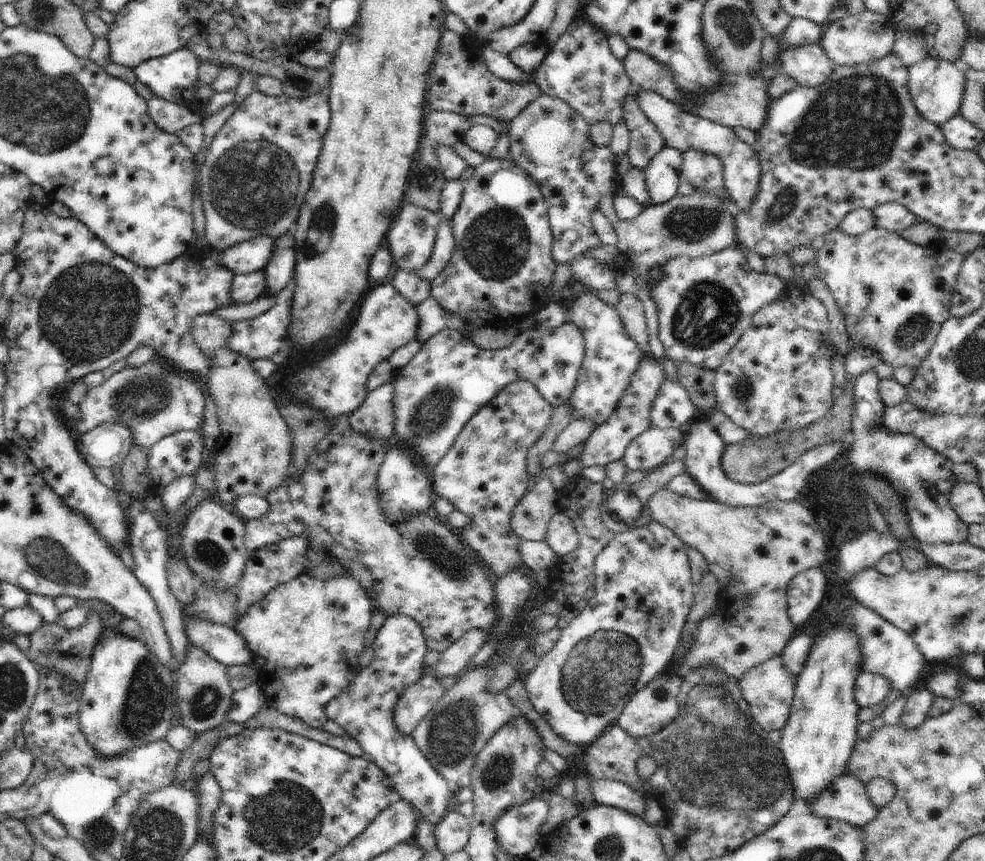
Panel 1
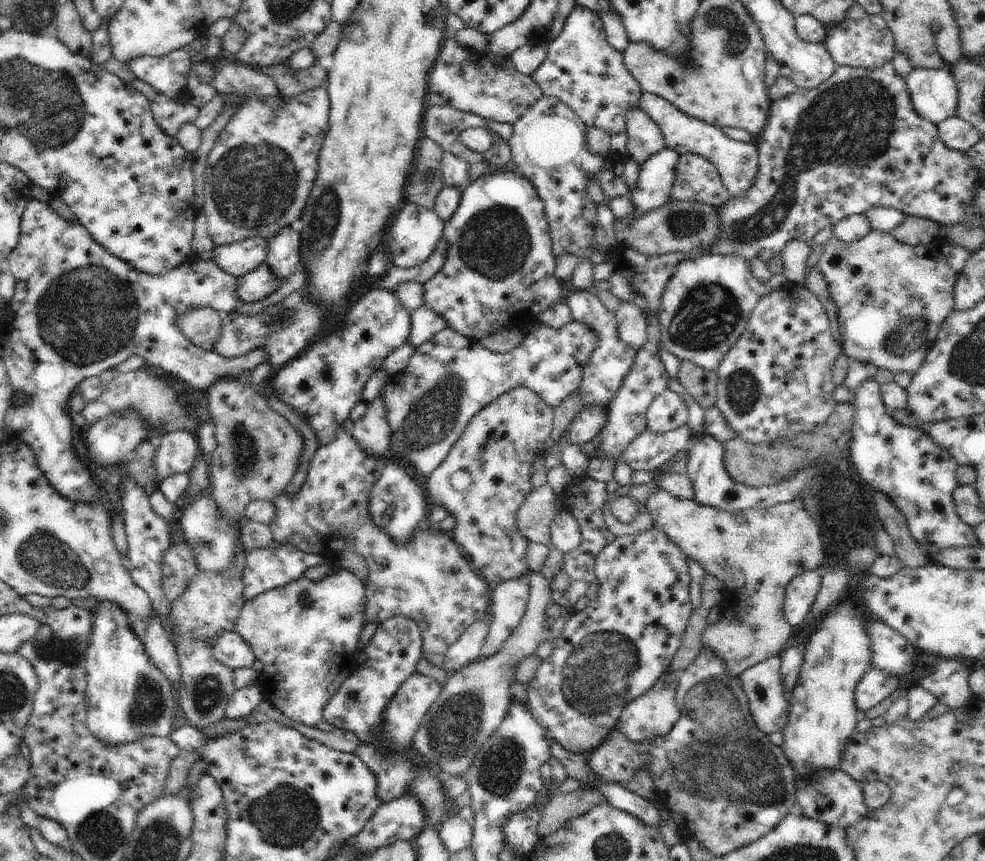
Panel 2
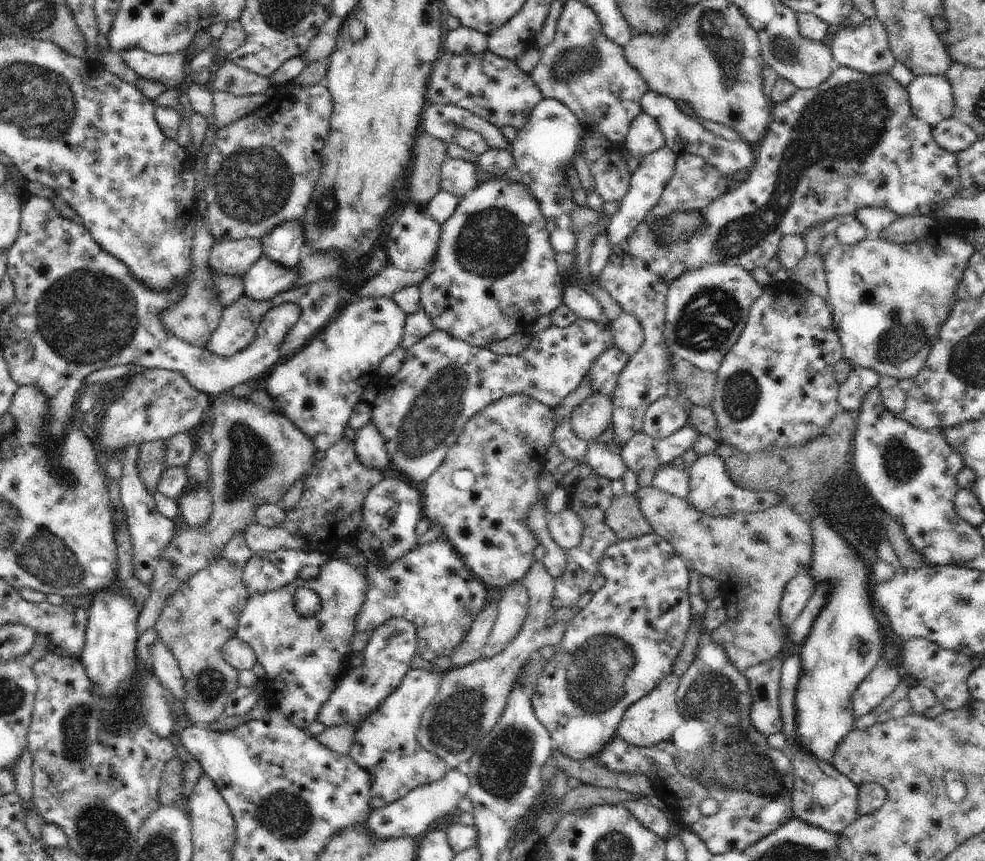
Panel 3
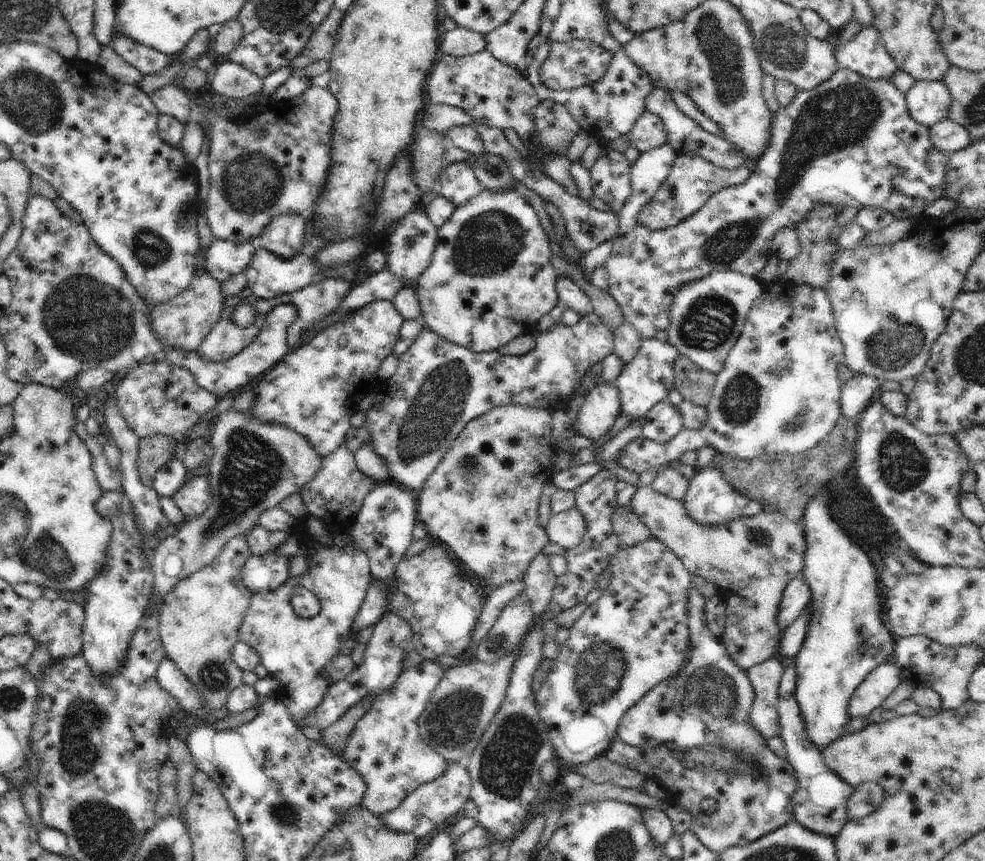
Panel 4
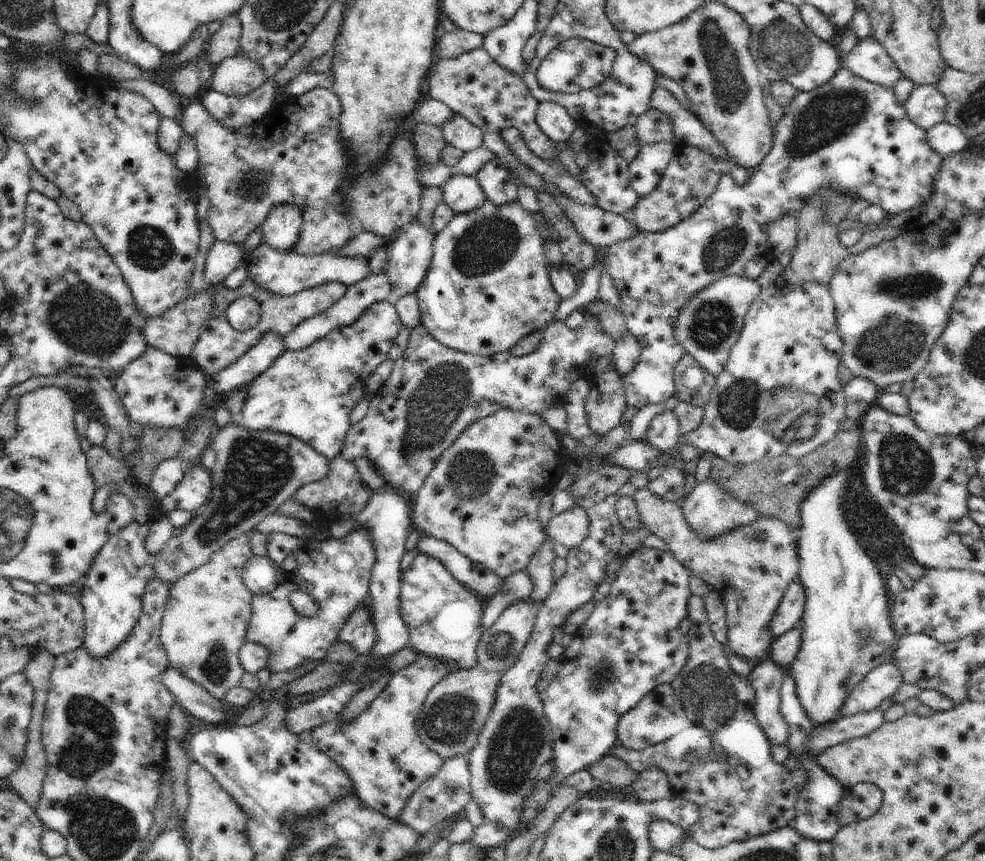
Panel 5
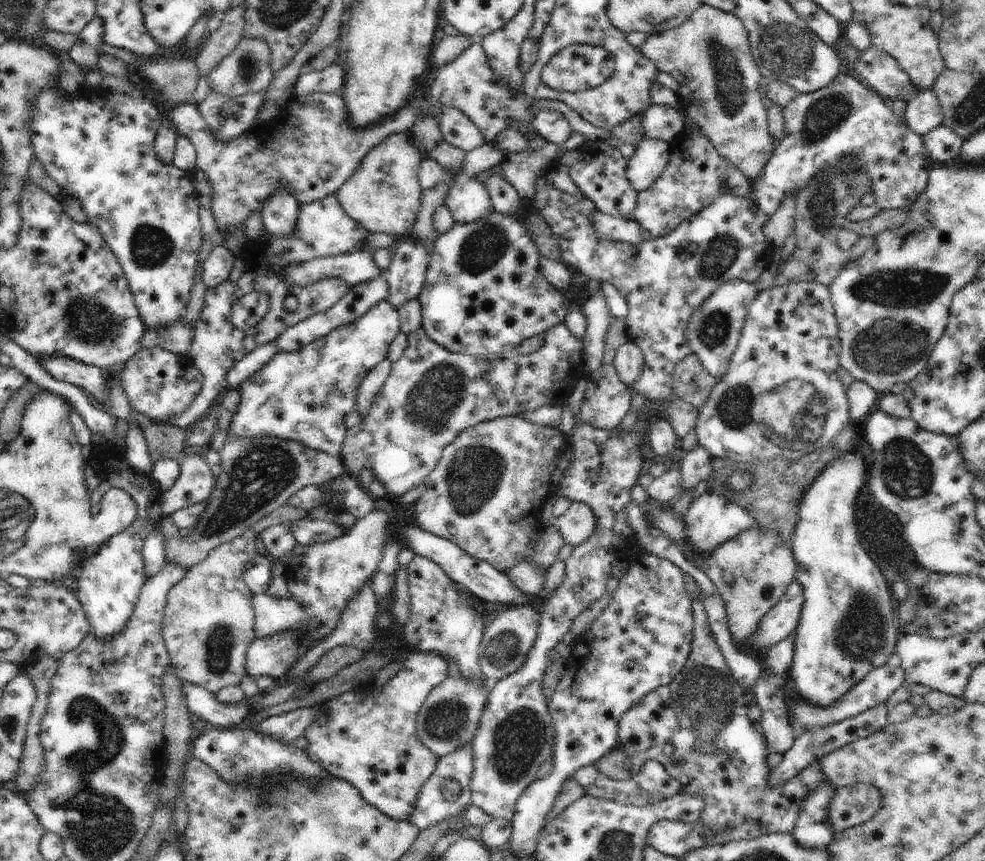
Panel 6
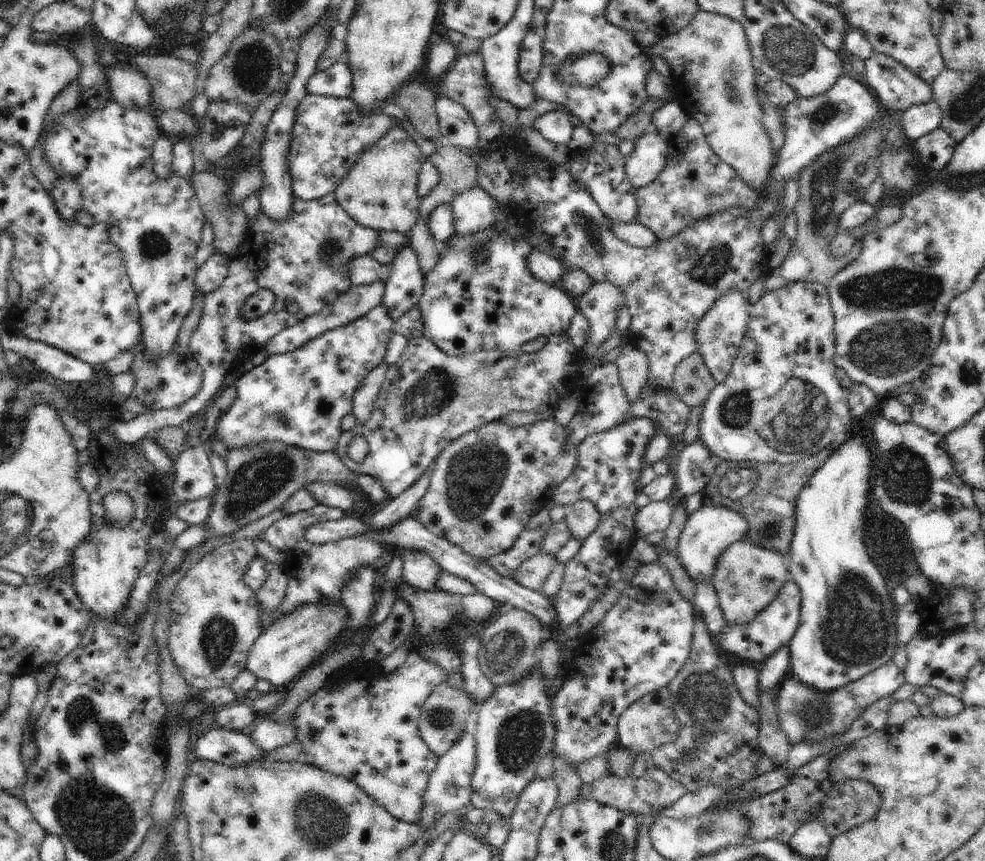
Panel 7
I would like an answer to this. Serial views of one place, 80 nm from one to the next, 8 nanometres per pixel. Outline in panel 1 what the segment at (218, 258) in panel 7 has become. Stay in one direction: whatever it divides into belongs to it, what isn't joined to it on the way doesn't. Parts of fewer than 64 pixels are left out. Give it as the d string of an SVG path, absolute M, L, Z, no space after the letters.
M257 236L218 252L219 262L235 275L247 275L262 270L271 257L274 241L269 236Z

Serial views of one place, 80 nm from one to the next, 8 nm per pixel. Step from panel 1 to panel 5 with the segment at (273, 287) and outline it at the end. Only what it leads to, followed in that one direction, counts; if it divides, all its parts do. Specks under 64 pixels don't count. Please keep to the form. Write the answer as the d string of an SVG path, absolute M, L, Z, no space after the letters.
M276 204L263 224L262 242L282 253L290 253L296 246L303 226L303 210L294 204Z

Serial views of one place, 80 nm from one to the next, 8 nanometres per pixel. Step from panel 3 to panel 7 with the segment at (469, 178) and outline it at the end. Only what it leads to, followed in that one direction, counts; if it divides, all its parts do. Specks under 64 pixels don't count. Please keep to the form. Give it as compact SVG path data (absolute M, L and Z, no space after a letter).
M481 187L470 188L450 200L453 226L458 236L476 234L500 220L502 212L494 198Z

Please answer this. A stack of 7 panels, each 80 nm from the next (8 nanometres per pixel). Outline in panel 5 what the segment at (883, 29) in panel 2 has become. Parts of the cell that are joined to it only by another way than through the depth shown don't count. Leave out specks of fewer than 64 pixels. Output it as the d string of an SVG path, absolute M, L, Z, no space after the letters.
M872 34L860 40L841 59L841 66L863 80L882 84L894 89L896 82L903 78L900 70L886 53L884 46L872 38Z

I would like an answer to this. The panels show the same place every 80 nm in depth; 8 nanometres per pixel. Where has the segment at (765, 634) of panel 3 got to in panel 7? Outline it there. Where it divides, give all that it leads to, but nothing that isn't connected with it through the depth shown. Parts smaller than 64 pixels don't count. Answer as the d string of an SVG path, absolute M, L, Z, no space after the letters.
M740 538L730 544L718 558L711 584L716 588L724 620L728 624L746 624L752 622L752 618L756 618L756 614L760 614L778 596L780 588L789 580L792 580L792 577L786 556L774 550L754 546Z

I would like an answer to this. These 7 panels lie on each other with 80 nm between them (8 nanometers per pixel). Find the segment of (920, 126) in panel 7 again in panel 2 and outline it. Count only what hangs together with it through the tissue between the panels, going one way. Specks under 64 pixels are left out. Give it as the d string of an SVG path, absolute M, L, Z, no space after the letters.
M950 65L940 69L913 69L904 78L916 114L937 125L955 114L958 89Z

